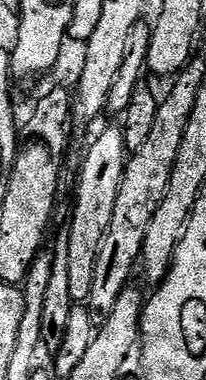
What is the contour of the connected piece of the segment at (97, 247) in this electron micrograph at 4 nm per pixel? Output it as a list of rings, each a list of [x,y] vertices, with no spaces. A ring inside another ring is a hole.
[[[121,128],[106,129],[90,145],[82,161],[82,174],[78,177],[78,199],[74,203],[74,219],[68,226],[68,280],[75,302],[89,302],[90,292],[96,284],[98,254],[103,252],[106,232],[112,223],[112,211],[116,207],[116,195],[120,191],[122,176],[126,170],[128,150]]]

